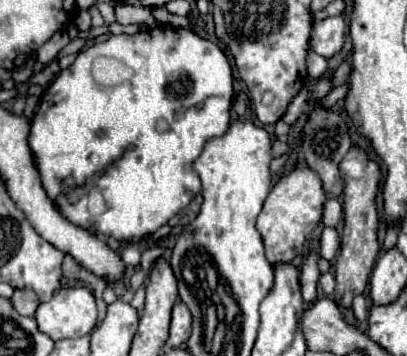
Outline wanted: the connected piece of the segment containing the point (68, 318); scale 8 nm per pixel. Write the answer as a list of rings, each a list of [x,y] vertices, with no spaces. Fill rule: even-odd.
[[[85,286],[61,288],[49,302],[39,304],[35,320],[39,330],[53,340],[85,336],[97,322],[95,296]]]

